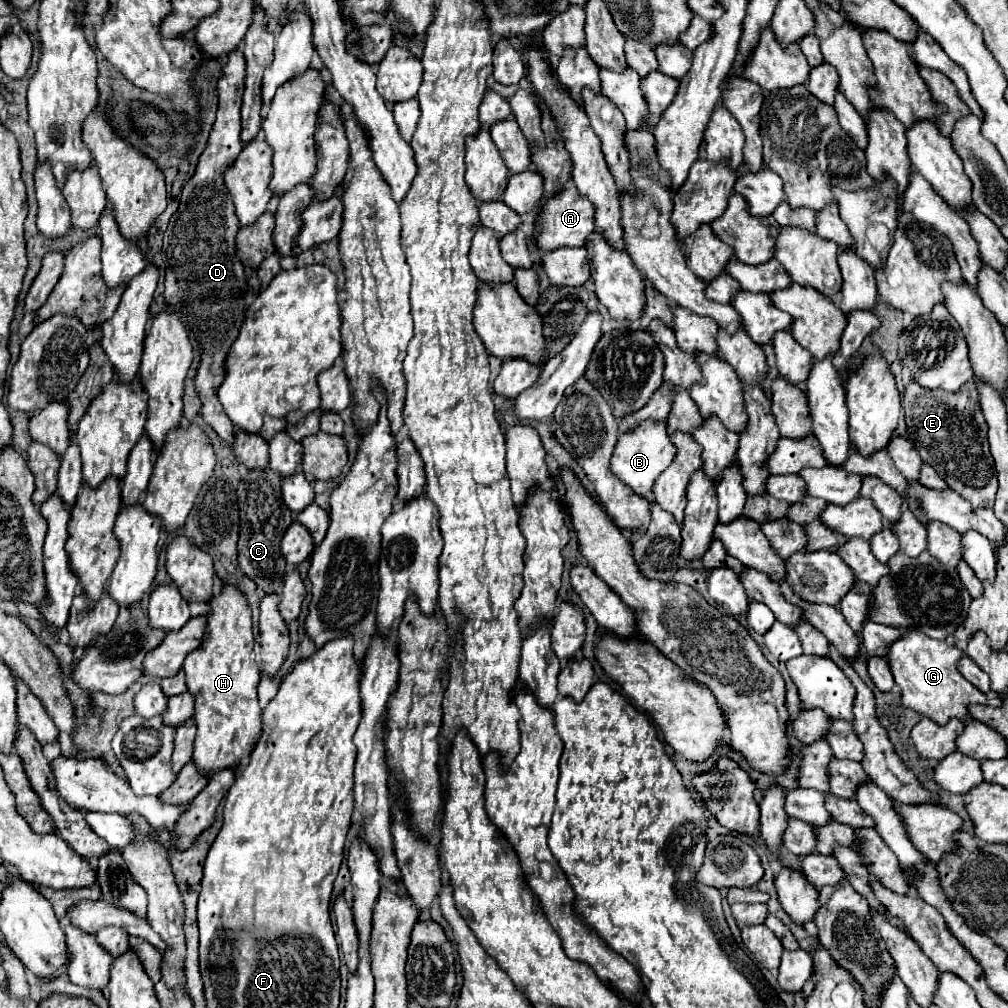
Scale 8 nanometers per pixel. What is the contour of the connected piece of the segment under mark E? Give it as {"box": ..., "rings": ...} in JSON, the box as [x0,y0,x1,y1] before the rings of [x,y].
{"box":[902,380,998,508],"rings":[[[912,380],[906,386],[902,408],[908,438],[918,448],[922,460],[930,464],[952,490],[970,500],[974,508],[992,508],[998,478],[986,436],[986,418],[978,404],[976,382],[968,380],[958,392],[946,392],[922,388]]]}

